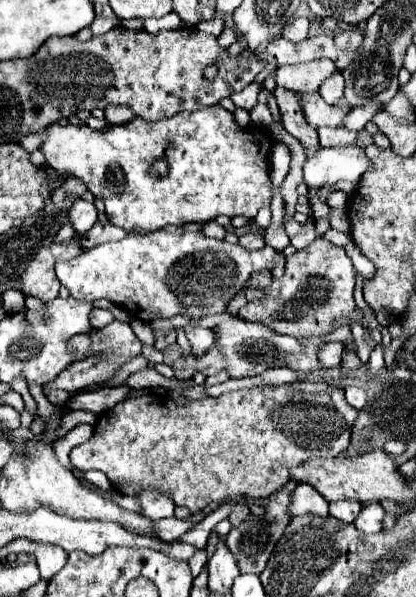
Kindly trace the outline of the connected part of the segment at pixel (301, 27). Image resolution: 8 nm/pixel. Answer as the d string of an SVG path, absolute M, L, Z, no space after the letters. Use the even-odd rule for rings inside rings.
M297 17L297 19L293 19L291 23L285 25L285 29L283 29L283 37L285 37L287 41L297 43L297 41L307 39L307 31L309 31L309 19L305 19L305 17Z

